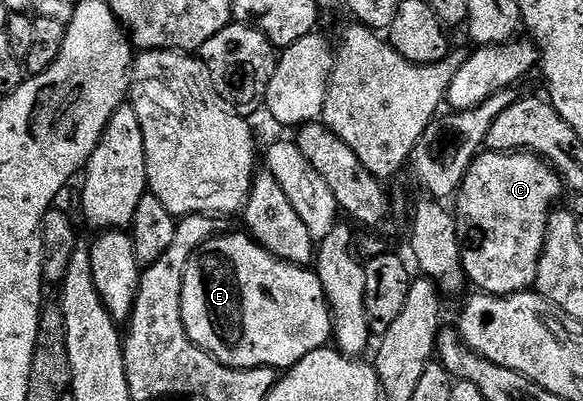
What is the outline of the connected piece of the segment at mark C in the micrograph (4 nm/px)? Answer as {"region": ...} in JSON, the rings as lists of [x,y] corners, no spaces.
{"region":[[[482,152],[474,158],[455,195],[457,236],[461,240],[461,268],[466,279],[487,294],[523,294],[536,283],[539,260],[545,250],[545,237],[551,211],[561,198],[563,183],[557,171],[543,158],[528,152]]]}

